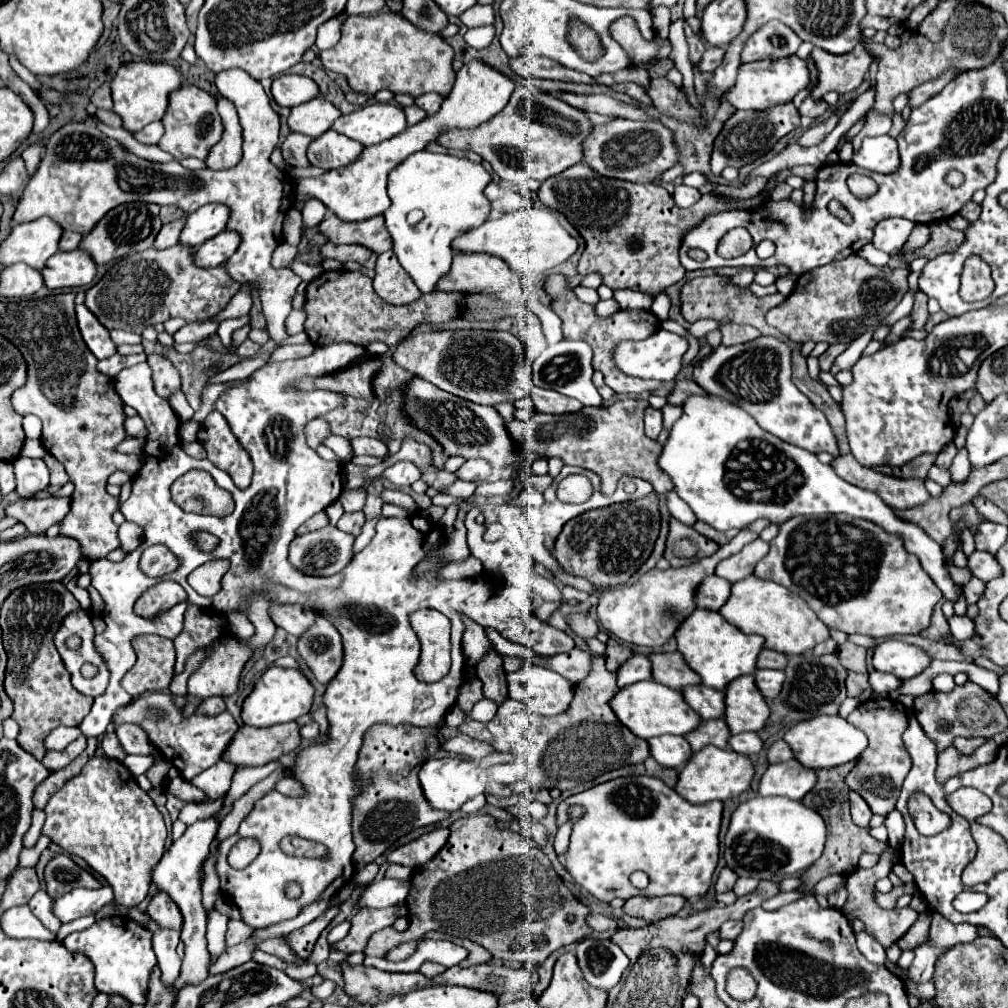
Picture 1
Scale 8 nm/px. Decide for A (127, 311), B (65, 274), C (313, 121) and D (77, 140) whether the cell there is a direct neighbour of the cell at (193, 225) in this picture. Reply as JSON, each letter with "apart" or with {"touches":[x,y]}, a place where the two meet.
{"A":{"touches":[186,246]},"B":"apart","C":"apart","D":{"touches":[214,203]}}

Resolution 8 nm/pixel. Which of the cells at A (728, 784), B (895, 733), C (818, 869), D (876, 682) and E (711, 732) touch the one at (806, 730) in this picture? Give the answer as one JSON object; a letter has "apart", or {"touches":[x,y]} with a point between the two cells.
{"A":"apart","B":{"touches":[862,732]},"C":{"touches":[836,765]},"D":"apart","E":"apart"}

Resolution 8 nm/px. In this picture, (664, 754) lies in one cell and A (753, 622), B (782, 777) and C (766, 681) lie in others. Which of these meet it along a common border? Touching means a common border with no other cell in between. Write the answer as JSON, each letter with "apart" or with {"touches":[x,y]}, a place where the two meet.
{"A":"apart","B":"apart","C":"apart"}

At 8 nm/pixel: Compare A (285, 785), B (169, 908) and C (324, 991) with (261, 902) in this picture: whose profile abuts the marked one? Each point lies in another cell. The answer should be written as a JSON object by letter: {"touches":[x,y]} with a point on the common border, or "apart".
{"A":{"touches":[292,795]},"B":"apart","C":"apart"}

